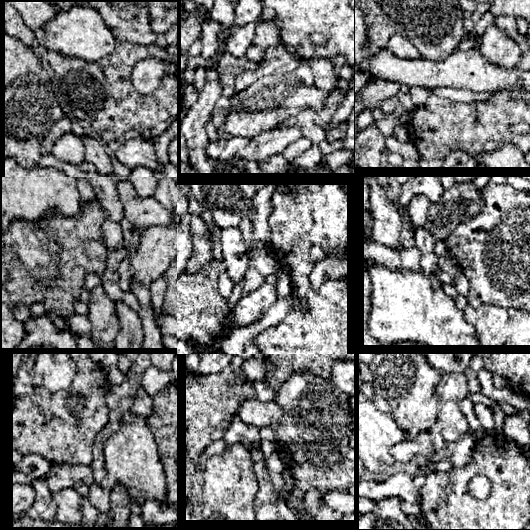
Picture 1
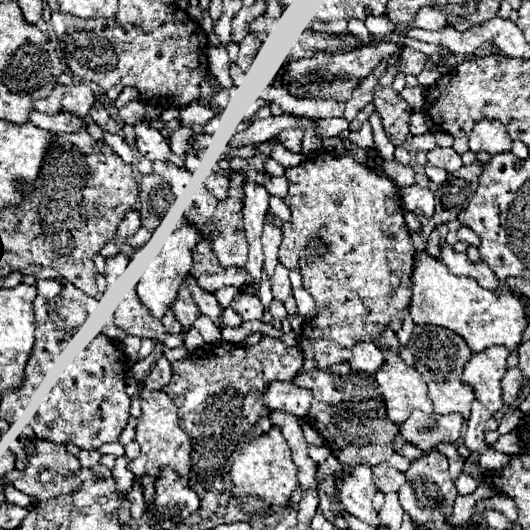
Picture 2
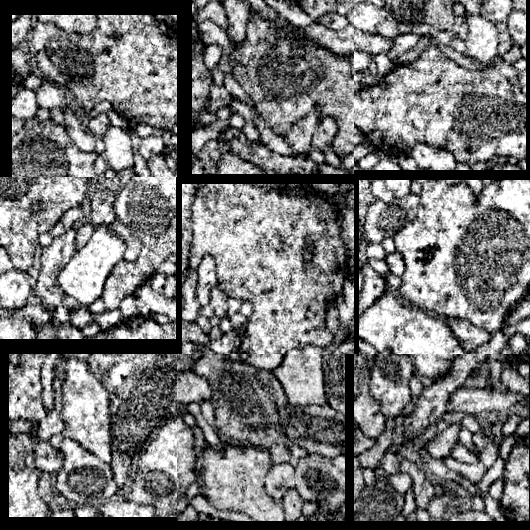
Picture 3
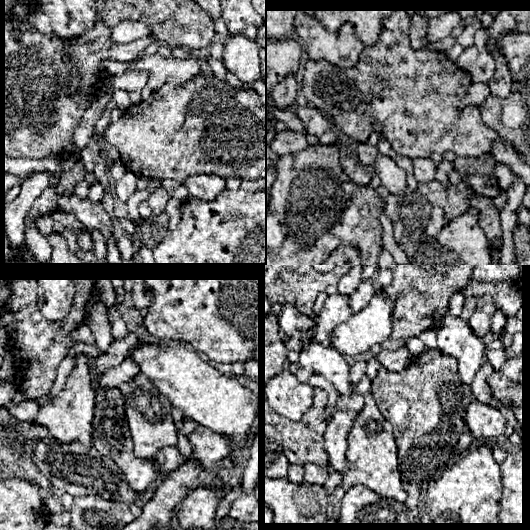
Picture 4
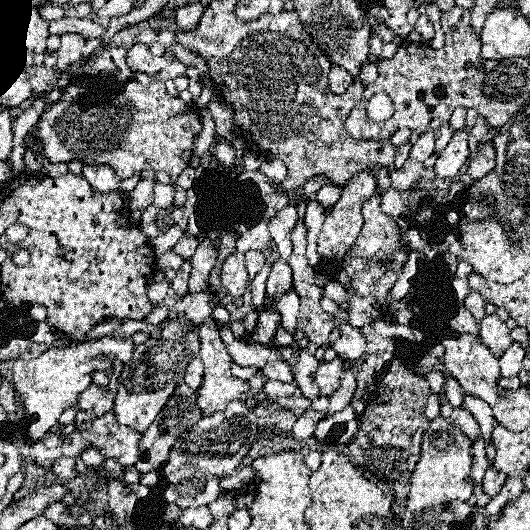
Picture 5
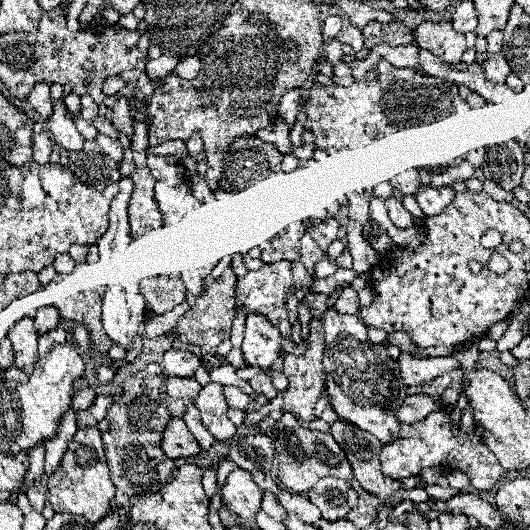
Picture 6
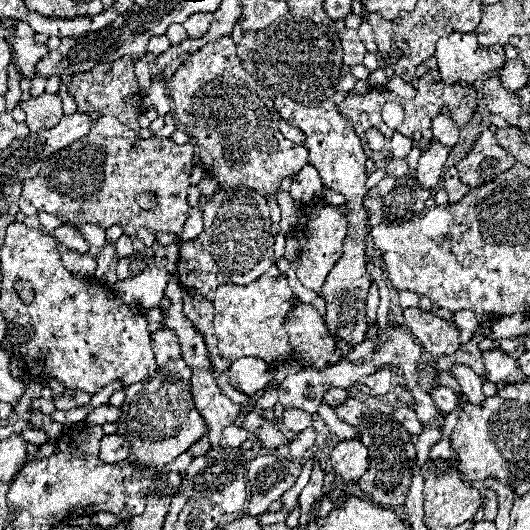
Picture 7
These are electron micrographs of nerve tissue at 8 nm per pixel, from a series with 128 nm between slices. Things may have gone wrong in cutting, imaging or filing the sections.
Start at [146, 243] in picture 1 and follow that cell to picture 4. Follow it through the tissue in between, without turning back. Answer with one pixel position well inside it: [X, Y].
[373, 325]

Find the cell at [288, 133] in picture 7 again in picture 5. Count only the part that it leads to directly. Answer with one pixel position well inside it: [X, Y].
[338, 78]

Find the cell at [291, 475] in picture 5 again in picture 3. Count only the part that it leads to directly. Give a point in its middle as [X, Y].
[233, 481]

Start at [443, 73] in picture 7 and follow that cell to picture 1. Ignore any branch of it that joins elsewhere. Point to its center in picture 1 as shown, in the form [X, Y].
[79, 32]

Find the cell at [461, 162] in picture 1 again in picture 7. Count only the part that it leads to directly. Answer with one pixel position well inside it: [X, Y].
[68, 235]

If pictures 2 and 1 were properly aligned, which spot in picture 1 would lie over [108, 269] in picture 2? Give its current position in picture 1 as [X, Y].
[86, 297]

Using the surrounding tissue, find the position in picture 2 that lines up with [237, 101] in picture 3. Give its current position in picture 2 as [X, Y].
[274, 105]

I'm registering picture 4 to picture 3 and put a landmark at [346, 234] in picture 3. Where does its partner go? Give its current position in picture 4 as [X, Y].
[108, 247]

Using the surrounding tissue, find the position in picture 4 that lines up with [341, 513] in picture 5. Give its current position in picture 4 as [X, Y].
[469, 507]

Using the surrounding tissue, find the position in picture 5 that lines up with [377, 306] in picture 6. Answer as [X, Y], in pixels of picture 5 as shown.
[152, 294]

